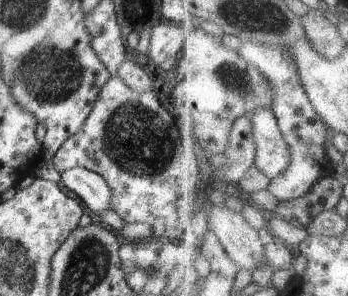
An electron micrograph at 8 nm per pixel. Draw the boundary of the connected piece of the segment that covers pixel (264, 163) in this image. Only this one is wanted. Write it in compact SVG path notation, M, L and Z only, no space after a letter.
M274 107L255 111L253 123L258 147L256 165L271 180L279 178L291 167L293 157Z

